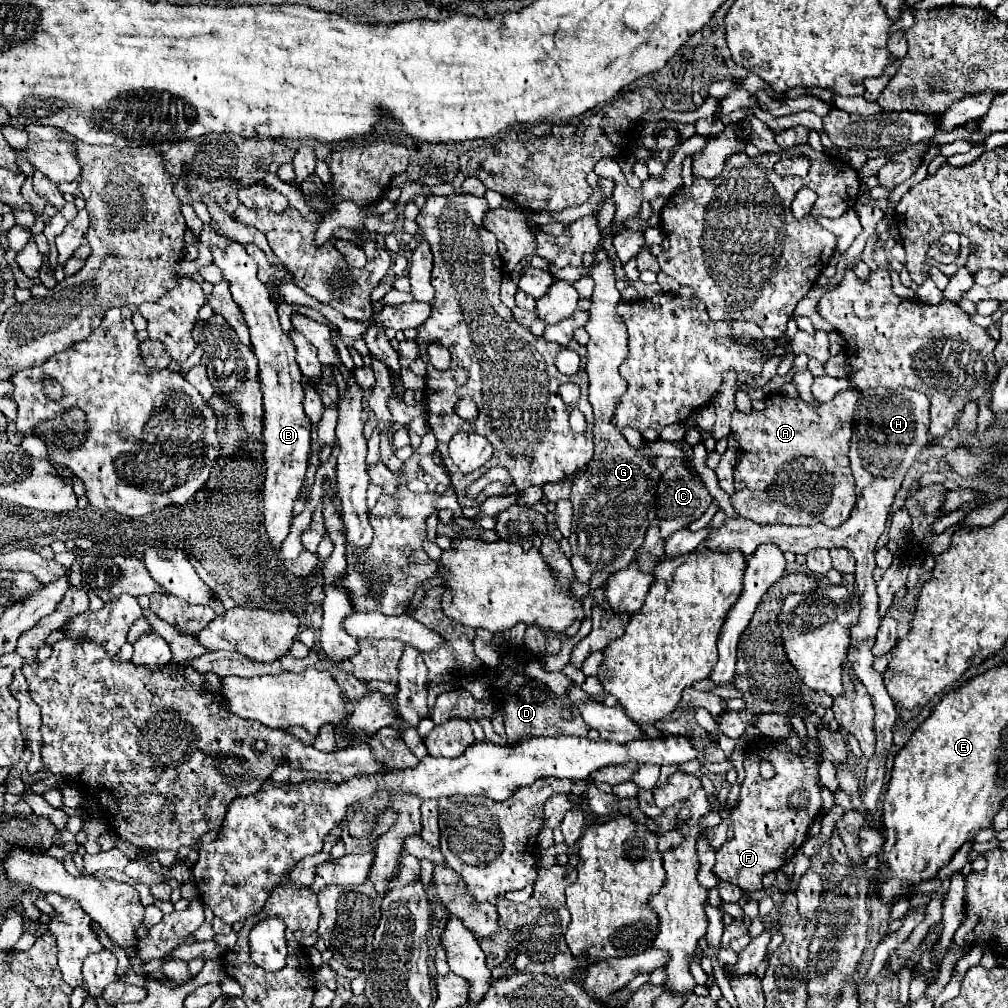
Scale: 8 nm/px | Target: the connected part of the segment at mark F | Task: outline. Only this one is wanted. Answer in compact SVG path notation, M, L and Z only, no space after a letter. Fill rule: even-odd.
M794 733L786 741L776 741L772 749L758 751L752 745L752 751L746 753L746 777L742 783L740 799L730 809L734 837L716 851L716 865L712 869L712 873L720 881L740 885L740 889L744 891L758 891L762 889L762 877L766 873L778 871L798 853L802 839L806 839L810 823L822 809L816 753L800 757L798 749L802 745L806 745L806 739L798 739L798 735ZM762 759L774 765L776 775L772 779L764 779L760 775Z

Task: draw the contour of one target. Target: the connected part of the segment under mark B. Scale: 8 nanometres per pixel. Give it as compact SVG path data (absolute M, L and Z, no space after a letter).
M230 241L226 249L212 249L214 265L222 269L224 279L230 283L230 293L240 305L246 325L250 327L254 355L258 359L258 379L264 393L264 461L266 461L266 479L264 479L264 513L270 513L270 521L264 521L268 539L274 551L280 551L282 541L290 533L292 525L292 507L298 499L300 487L308 469L310 455L310 431L312 425L302 409L302 371L296 363L296 347L288 339L288 331L280 327L278 307L270 297L268 287L256 277L256 261L246 255L246 249L240 243Z

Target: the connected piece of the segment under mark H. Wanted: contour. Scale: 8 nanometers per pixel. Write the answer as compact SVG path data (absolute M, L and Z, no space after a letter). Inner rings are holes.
M866 389L860 391L860 399L854 411L854 425L852 425L852 447L850 447L850 469L856 479L856 507L852 509L852 515L846 523L840 527L832 529L826 527L824 523L816 523L812 527L792 527L792 525L760 525L748 519L726 519L724 527L720 529L700 529L696 533L688 529L680 529L670 539L666 541L666 555L668 557L678 557L684 553L694 551L704 539L708 539L710 547L720 553L728 553L734 549L740 549L746 557L750 557L758 545L762 543L776 543L782 547L782 551L790 553L802 553L806 555L808 551L816 547L824 549L834 549L834 547L844 547L852 553L856 559L856 595L860 599L860 621L852 627L852 647L848 651L848 659L852 659L852 667L856 675L862 679L866 685L868 695L872 697L874 703L874 731L876 731L876 753L868 761L866 769L866 819L876 813L876 801L882 793L884 787L884 765L886 765L886 753L892 745L892 727L896 723L896 709L894 701L888 695L884 687L882 675L872 667L872 645L874 645L874 635L880 627L880 617L878 617L878 595L876 595L876 581L872 579L872 571L876 567L874 563L874 551L878 537L882 535L888 515L890 515L890 505L894 501L896 491L902 485L906 469L914 463L914 455L922 449L922 443L928 443L928 423L930 423L930 399L922 395L920 391L914 389Z

